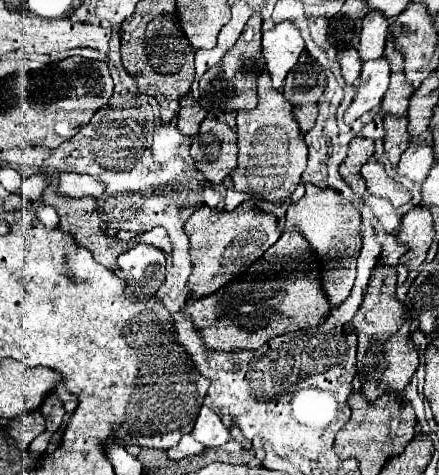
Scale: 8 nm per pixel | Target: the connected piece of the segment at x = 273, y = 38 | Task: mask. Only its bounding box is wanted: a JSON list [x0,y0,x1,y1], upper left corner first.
[262,22,304,90]

